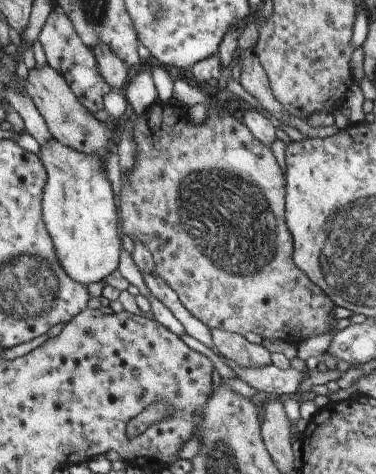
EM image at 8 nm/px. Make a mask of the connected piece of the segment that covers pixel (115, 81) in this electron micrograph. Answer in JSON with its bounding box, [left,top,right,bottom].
[91,43,128,91]

